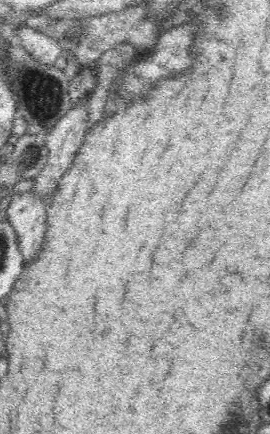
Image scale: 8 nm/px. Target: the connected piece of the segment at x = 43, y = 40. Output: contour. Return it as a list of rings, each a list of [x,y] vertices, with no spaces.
[[[20,26],[16,29],[16,33],[18,33],[19,45],[33,58],[46,63],[46,65],[62,64],[62,50],[55,39],[27,26]]]

